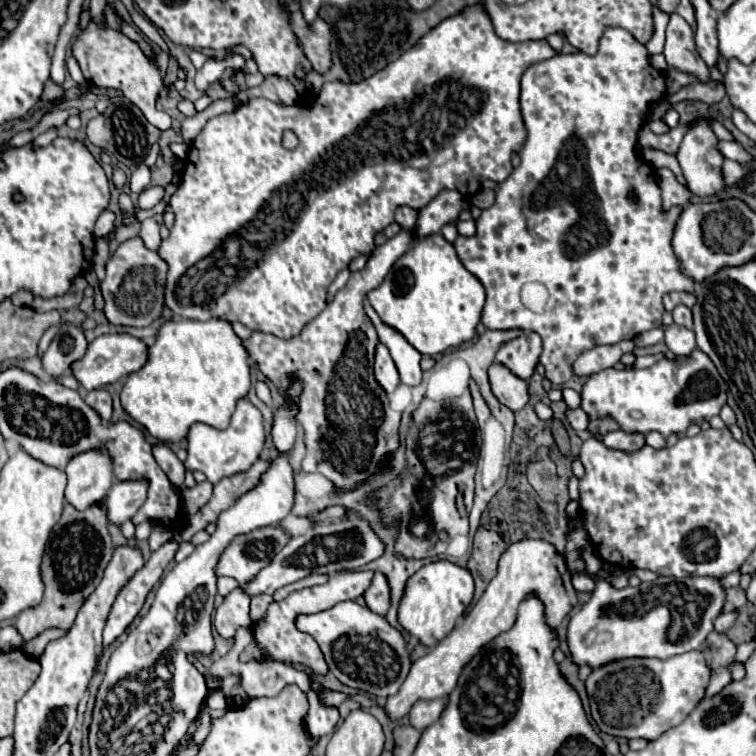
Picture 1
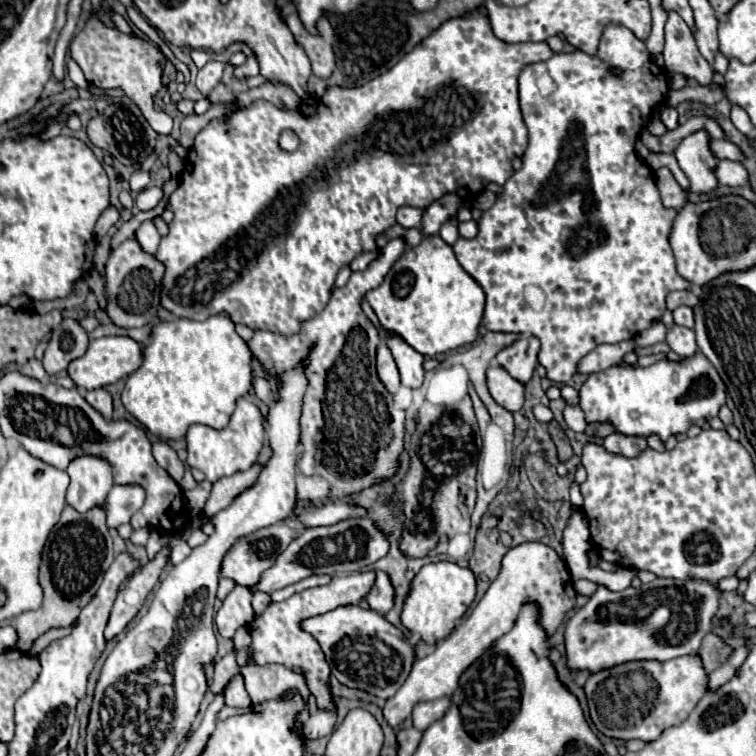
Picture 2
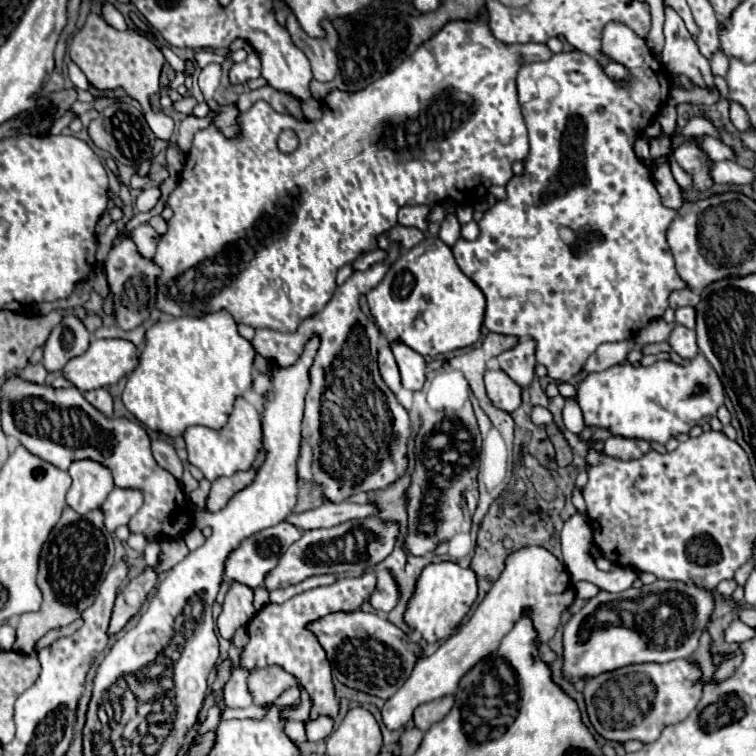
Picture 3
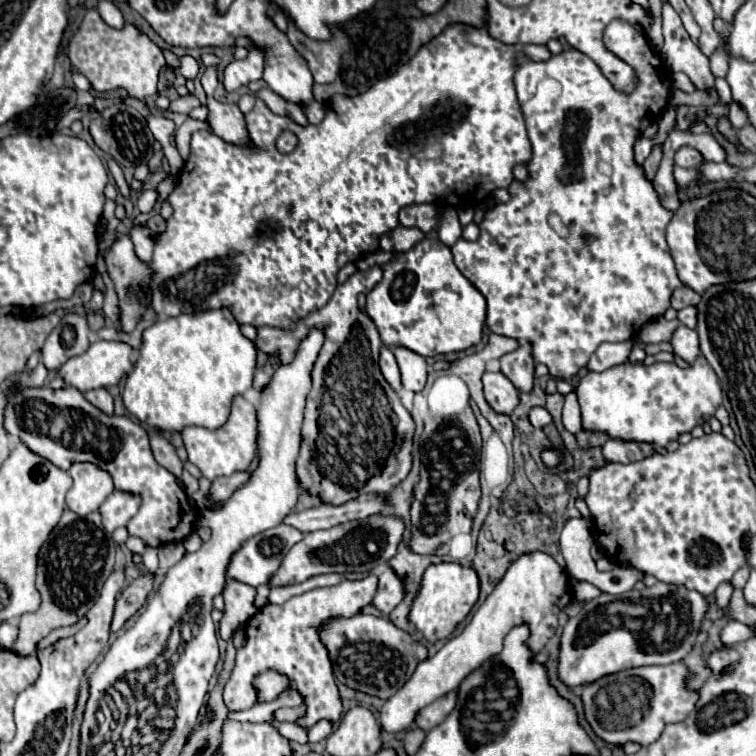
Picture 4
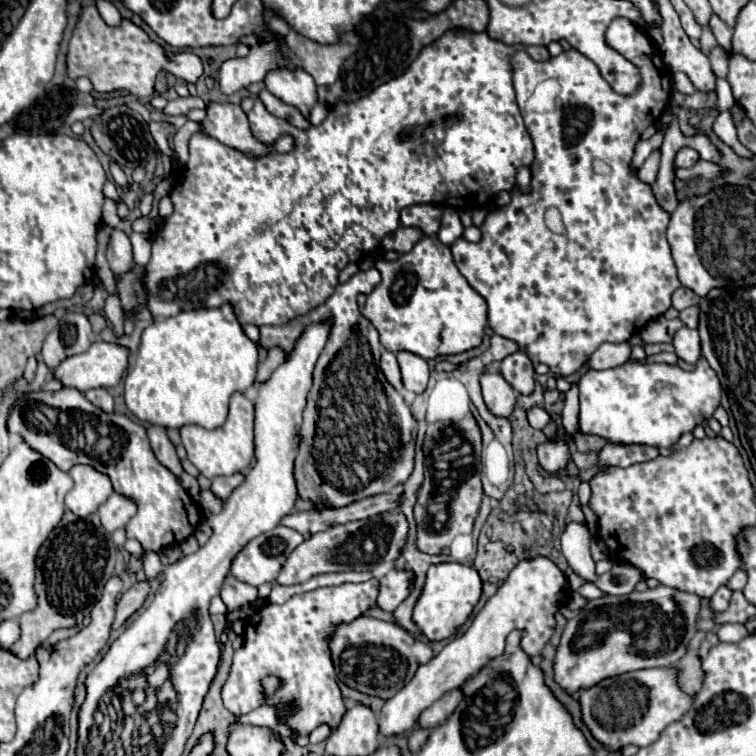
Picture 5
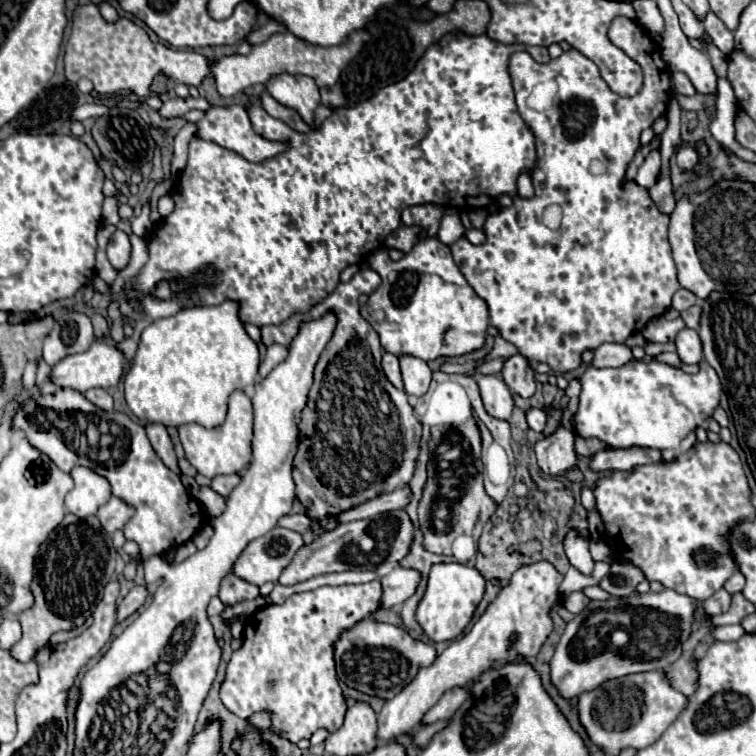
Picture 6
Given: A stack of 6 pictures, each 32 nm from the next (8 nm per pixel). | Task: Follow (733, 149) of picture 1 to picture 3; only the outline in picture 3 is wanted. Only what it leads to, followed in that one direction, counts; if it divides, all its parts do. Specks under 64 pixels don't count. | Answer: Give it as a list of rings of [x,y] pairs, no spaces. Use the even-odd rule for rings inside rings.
[[[704,135],[700,142],[702,142],[707,156],[714,162],[730,160],[732,158],[732,150],[728,146],[724,146],[720,140],[716,140],[712,136]]]

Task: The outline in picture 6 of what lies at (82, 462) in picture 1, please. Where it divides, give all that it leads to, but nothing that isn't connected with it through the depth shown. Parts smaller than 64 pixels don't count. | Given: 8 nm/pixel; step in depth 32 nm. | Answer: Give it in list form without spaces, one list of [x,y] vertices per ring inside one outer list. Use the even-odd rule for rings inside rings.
[[[76,466],[70,476],[74,480],[74,488],[66,496],[66,510],[78,518],[94,516],[112,496],[108,480],[84,466]]]

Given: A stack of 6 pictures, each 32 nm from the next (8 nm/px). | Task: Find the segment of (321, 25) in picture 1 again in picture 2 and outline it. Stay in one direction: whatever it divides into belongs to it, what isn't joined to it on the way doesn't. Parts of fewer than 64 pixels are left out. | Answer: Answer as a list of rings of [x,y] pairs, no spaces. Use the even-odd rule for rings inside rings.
[[[296,12],[290,14],[286,18],[286,24],[290,28],[290,32],[294,34],[294,40],[298,46],[304,48],[306,56],[312,62],[312,74],[328,80],[332,76],[332,72],[336,70],[336,56],[334,56],[334,38],[330,36],[330,22],[326,18],[322,18],[318,22],[318,36],[310,36],[304,26],[300,24],[299,16]]]

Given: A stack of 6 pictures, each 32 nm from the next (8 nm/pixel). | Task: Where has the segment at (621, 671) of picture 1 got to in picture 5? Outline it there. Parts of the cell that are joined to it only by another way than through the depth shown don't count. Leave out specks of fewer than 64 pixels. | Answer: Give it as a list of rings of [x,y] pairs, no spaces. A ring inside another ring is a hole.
[[[650,668],[626,672],[582,690],[580,704],[582,720],[592,736],[606,746],[608,752],[618,752],[628,744],[642,748],[656,742],[668,724],[680,720],[690,710],[692,696],[678,688],[674,668]]]

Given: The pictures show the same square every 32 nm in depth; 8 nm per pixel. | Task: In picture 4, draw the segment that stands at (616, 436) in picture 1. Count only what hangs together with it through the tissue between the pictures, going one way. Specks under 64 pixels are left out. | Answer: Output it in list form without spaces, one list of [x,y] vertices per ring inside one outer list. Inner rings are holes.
[[[608,440],[604,444],[602,456],[606,462],[616,462],[616,464],[630,464],[636,460],[644,460],[648,456],[656,454],[652,444],[646,442],[622,442],[622,440]]]

